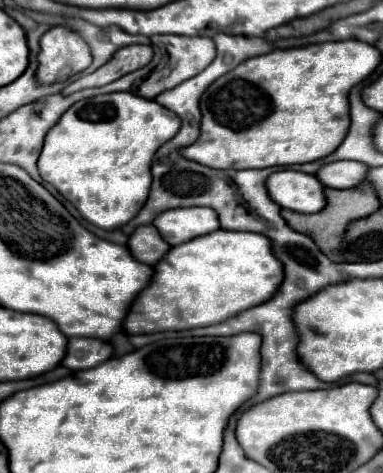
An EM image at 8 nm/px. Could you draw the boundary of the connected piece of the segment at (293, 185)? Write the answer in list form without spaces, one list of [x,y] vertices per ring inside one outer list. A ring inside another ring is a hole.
[[[283,169],[269,175],[267,191],[279,207],[297,213],[317,213],[325,207],[323,183],[315,175]]]

